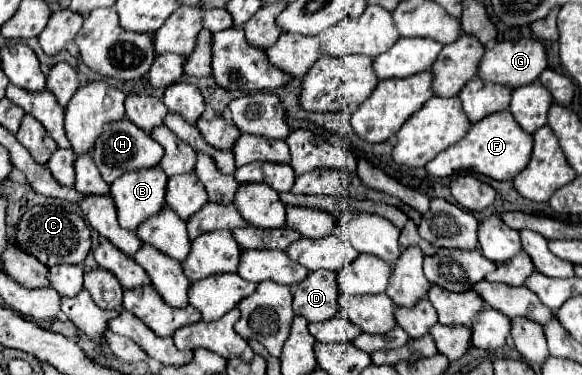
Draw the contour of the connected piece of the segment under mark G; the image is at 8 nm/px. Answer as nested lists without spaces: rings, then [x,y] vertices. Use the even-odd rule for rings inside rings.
[[[537,39],[501,41],[489,47],[479,63],[477,77],[513,89],[533,83],[547,67],[545,47]]]

